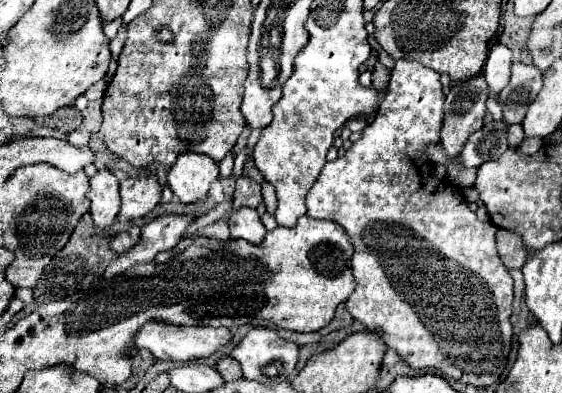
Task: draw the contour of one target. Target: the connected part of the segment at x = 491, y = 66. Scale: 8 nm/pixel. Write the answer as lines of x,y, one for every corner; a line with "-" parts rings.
495,44
487,56
487,62
483,66
483,76
489,84
489,96
499,94
509,78
511,78
511,62
513,62
513,52
505,44

